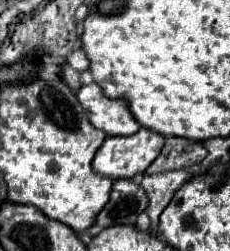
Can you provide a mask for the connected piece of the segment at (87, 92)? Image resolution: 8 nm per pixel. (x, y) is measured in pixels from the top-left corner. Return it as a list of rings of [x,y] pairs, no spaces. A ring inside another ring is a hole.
[[[97,83],[83,85],[77,93],[77,99],[83,109],[89,111],[89,121],[107,135],[133,135],[141,127],[129,111],[127,101],[123,97],[107,97]]]

